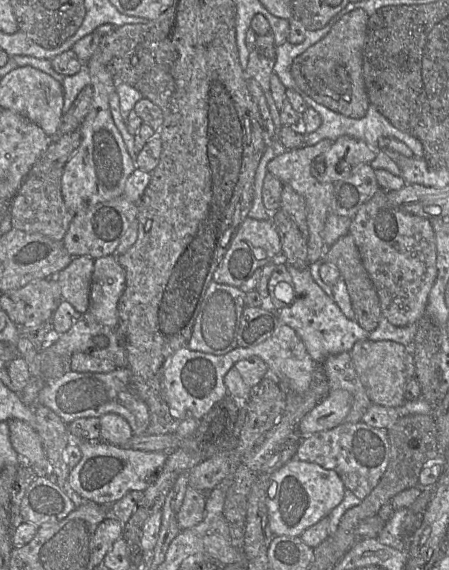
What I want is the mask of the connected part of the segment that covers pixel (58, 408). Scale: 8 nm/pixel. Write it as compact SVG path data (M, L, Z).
M119 367L108 373L69 370L60 379L47 382L38 394L37 402L53 410L66 424L79 418L116 413L126 419L133 435L148 435L145 433L150 421L149 409L131 390L130 376L128 367Z

